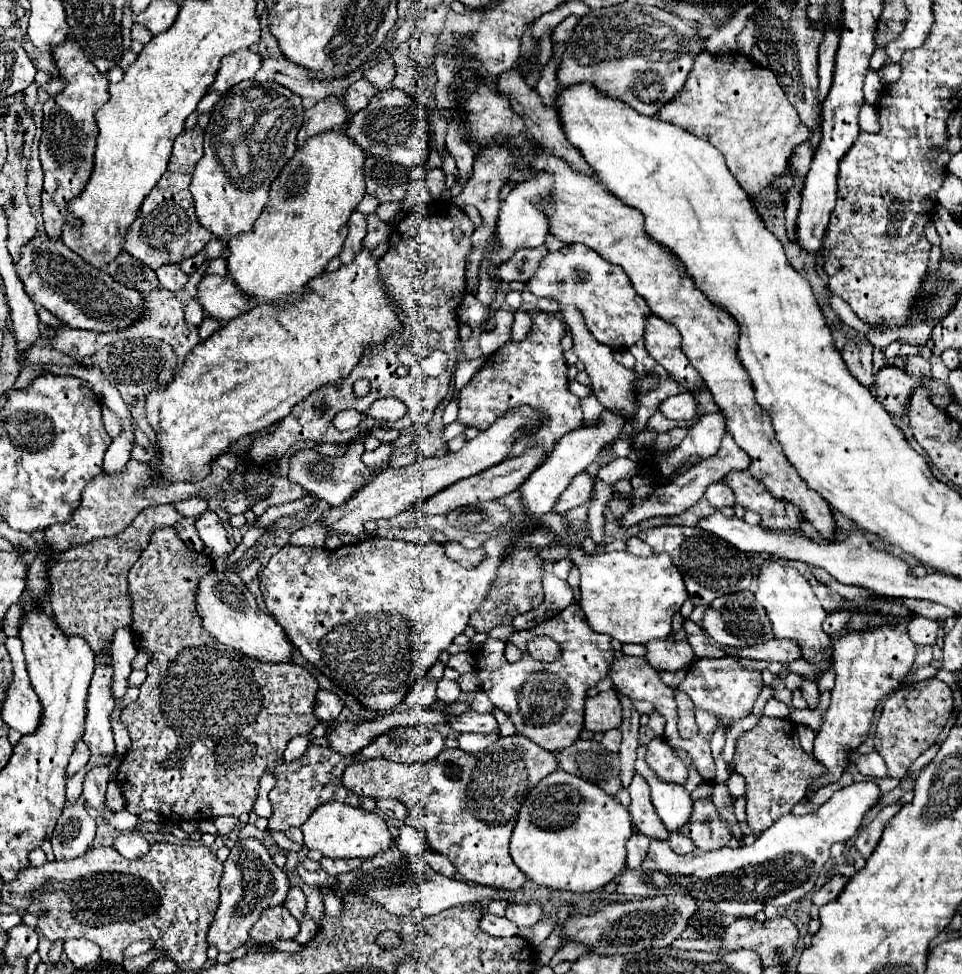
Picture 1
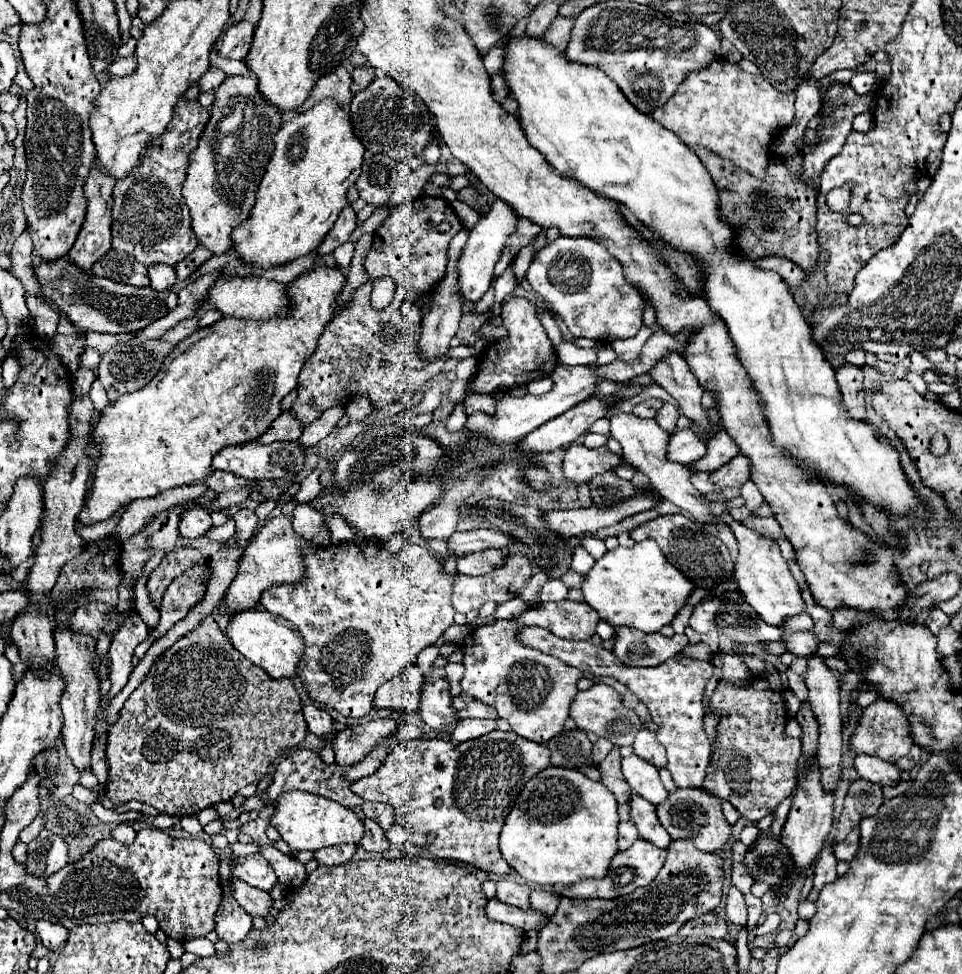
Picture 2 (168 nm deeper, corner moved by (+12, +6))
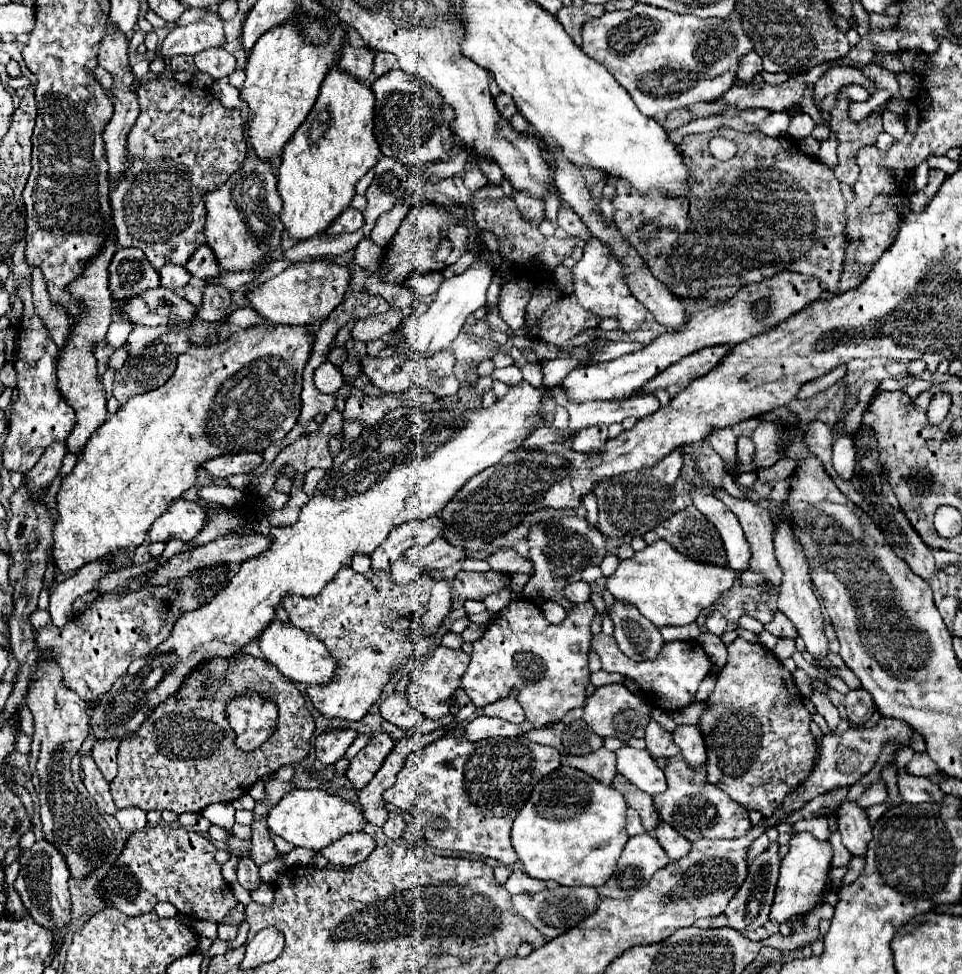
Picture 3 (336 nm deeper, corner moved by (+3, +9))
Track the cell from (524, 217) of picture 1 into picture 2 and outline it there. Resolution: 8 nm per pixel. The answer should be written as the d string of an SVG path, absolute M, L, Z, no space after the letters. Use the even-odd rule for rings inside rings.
M496 200L496 202L492 204L490 214L482 216L482 220L474 226L474 230L470 232L468 244L464 246L464 252L460 254L460 266L458 266L458 270L456 270L456 272L458 272L456 294L460 296L462 302L480 300L480 298L486 294L486 290L488 290L490 284L492 284L494 266L496 266L496 262L500 260L502 246L504 246L504 242L510 238L510 234L514 232L516 222L518 222L518 216L512 212L512 208L510 208L508 204L504 204L502 200Z

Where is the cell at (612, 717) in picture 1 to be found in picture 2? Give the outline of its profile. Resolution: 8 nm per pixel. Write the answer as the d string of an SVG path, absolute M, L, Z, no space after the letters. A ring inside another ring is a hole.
M594 684L590 690L578 692L572 706L570 706L570 716L574 718L574 722L580 730L594 732L600 738L608 738L618 748L630 746L634 742L636 732L640 730L640 718L636 716L636 712L626 708L622 704L622 696L606 684Z

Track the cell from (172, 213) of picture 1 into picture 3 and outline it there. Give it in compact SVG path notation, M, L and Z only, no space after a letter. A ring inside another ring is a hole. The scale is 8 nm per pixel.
M153 79L139 87L141 113L129 131L129 169L121 185L111 193L113 223L117 229L117 241L121 247L141 249L155 269L167 263L185 265L191 255L205 245L205 207L201 193L221 185L231 173L243 165L247 151L243 125L245 119L239 111L225 109L207 89L179 83L177 79Z

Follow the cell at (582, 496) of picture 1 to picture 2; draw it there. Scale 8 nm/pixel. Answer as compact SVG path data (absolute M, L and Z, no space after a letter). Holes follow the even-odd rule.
M572 444L564 454L564 476L574 484L582 484L596 474L616 468L618 464L620 456L612 454L606 446L592 450L584 444Z

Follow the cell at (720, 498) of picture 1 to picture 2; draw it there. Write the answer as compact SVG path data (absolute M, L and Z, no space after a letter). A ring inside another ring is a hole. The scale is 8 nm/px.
M742 452L712 474L712 482L718 484L720 488L726 488L726 486L740 488L748 480L750 480L750 462L748 462L748 456L744 456Z

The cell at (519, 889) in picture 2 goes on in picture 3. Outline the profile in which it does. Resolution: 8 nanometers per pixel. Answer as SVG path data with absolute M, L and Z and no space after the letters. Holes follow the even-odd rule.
M513 871L511 877L505 883L505 889L511 895L519 895L519 893L533 895L533 893L539 893L539 891L547 889L547 883L545 881L539 881L539 879L533 879L533 877L525 875L523 871Z

